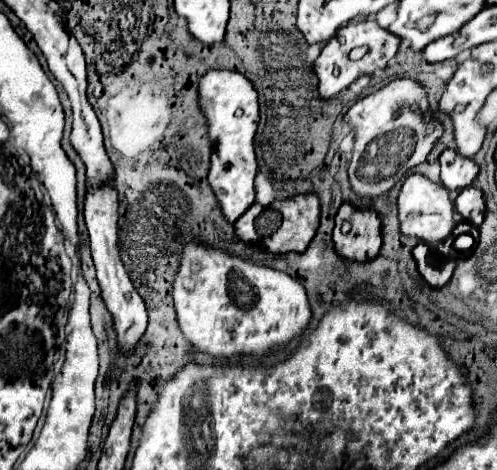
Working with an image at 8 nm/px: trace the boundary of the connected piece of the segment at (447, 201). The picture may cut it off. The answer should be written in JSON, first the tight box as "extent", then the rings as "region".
{"extent":[399,174,455,244],"region":[[[423,174],[409,176],[399,192],[399,226],[401,234],[425,244],[439,244],[445,240],[455,226],[455,208],[449,190],[445,190],[439,182],[427,180]]]}

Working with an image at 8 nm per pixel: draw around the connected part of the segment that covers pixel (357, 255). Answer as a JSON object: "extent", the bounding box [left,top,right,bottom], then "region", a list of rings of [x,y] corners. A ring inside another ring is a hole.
{"extent":[333,204,381,262],"region":[[[343,204],[335,216],[333,246],[341,260],[347,262],[369,262],[379,254],[381,248],[381,224],[373,210],[355,210]],[[343,222],[351,224],[347,234],[341,232]]]}

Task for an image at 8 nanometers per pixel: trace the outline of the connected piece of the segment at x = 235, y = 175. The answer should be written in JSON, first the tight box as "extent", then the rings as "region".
{"extent":[199,70,259,224],"region":[[[209,70],[207,74],[203,74],[199,78],[199,102],[207,104],[203,106],[203,116],[207,118],[207,136],[209,142],[213,138],[213,148],[211,148],[211,166],[209,166],[209,186],[217,196],[217,202],[221,206],[221,214],[225,216],[225,220],[229,224],[235,224],[235,220],[239,216],[243,216],[249,206],[255,202],[255,188],[253,188],[253,180],[255,180],[255,172],[257,172],[257,160],[255,160],[255,148],[253,148],[253,136],[257,130],[257,122],[259,122],[259,102],[257,102],[257,92],[253,88],[253,84],[239,72],[233,70]]]}

